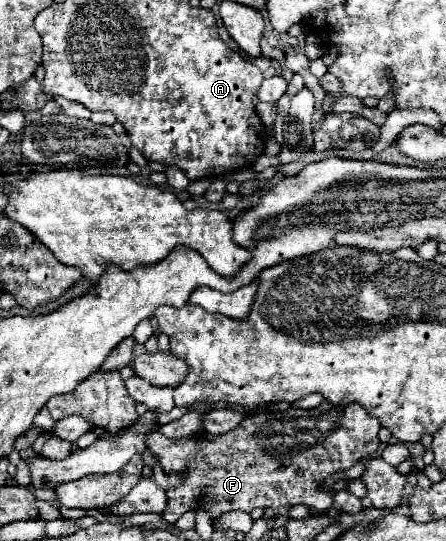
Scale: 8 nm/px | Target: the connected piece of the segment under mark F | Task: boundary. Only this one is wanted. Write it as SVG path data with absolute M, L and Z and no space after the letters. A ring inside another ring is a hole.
M321 402L317 408L303 410L289 406L283 412L263 412L243 420L235 430L227 434L197 434L191 438L175 440L171 438L171 474L187 472L189 478L183 486L173 488L167 498L171 500L171 524L187 510L207 510L211 518L217 518L229 510L245 510L253 508L281 508L307 504L317 508L319 512L327 512L331 508L331 492L321 492L319 484L331 476L333 472L351 468L355 462L371 458L377 450L377 430L381 428L379 420L369 416L361 404L347 404L345 408L335 408L331 402ZM195 502L201 506L195 508Z

